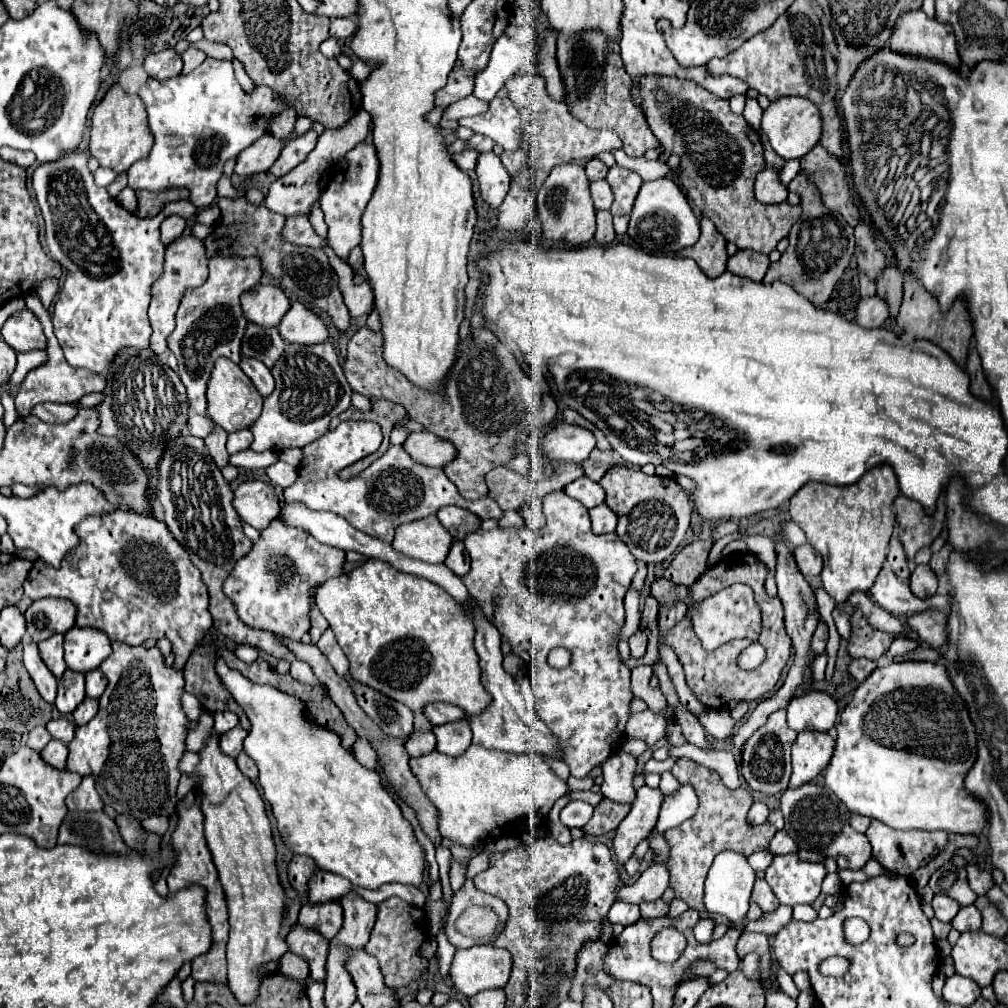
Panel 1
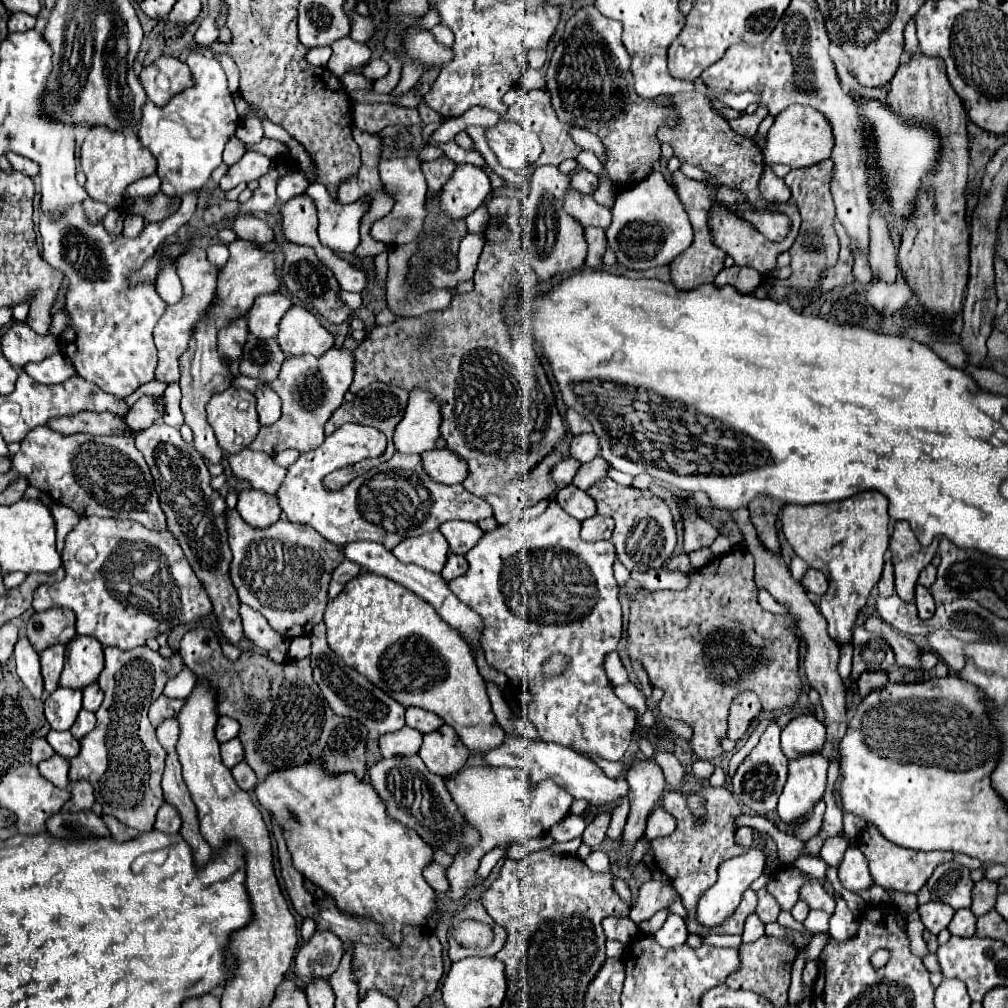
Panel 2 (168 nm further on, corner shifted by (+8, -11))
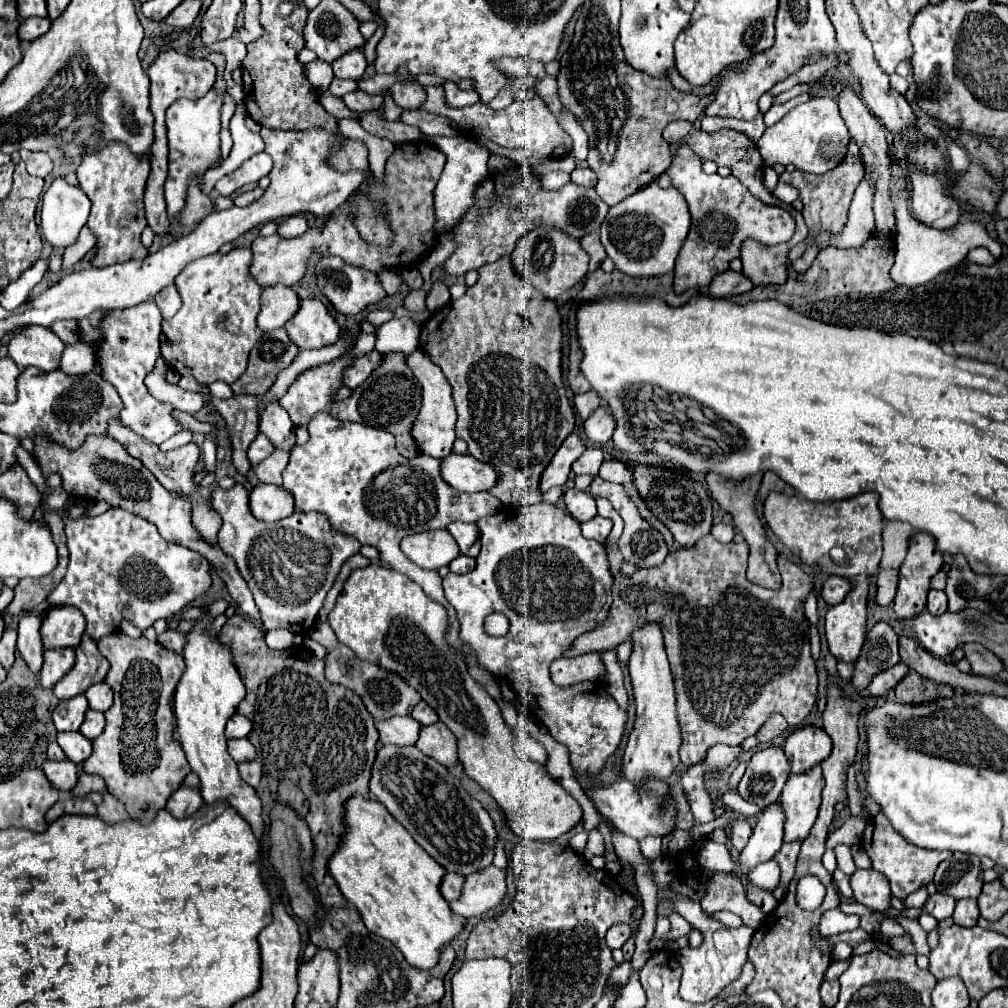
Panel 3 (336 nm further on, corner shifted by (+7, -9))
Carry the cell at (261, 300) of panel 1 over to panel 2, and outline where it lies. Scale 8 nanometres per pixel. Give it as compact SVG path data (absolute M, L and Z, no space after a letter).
M280 293L262 295L248 311L248 329L258 339L270 339L278 333L278 323L290 309L292 301Z

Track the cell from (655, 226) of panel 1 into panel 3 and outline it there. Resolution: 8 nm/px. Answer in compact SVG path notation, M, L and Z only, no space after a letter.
M655 181L609 209L601 225L601 243L615 267L629 277L655 277L673 269L675 257L689 233L691 215L685 197L675 189L661 189Z

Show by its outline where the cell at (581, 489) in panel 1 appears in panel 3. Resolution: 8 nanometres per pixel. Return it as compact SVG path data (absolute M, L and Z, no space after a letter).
M575 487L567 489L563 493L563 501L565 501L565 507L571 513L571 517L575 517L579 523L585 523L597 515L597 505L595 505L593 497L585 491L579 491Z

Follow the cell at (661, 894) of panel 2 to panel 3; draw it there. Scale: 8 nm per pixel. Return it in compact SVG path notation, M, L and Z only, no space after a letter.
M669 891L669 897L673 897L675 901L675 909L679 915L683 915L701 935L703 935L703 943L697 949L681 949L679 951L679 963L683 967L683 977L681 977L681 987L679 987L679 995L689 1001L689 1003L705 1003L715 999L727 985L731 985L735 979L739 979L741 969L747 961L747 949L749 949L749 941L753 937L753 929L751 927L725 927L723 923L719 923L717 919L709 917L699 903L695 901L687 901L687 897L679 897L677 893Z

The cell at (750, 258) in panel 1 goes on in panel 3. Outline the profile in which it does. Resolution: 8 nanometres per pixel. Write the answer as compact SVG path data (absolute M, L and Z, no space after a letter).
M725 271L713 277L711 285L709 285L709 293L713 297L727 297L727 295L741 295L751 291L753 285L751 281L747 281L747 277L743 273L737 271Z

